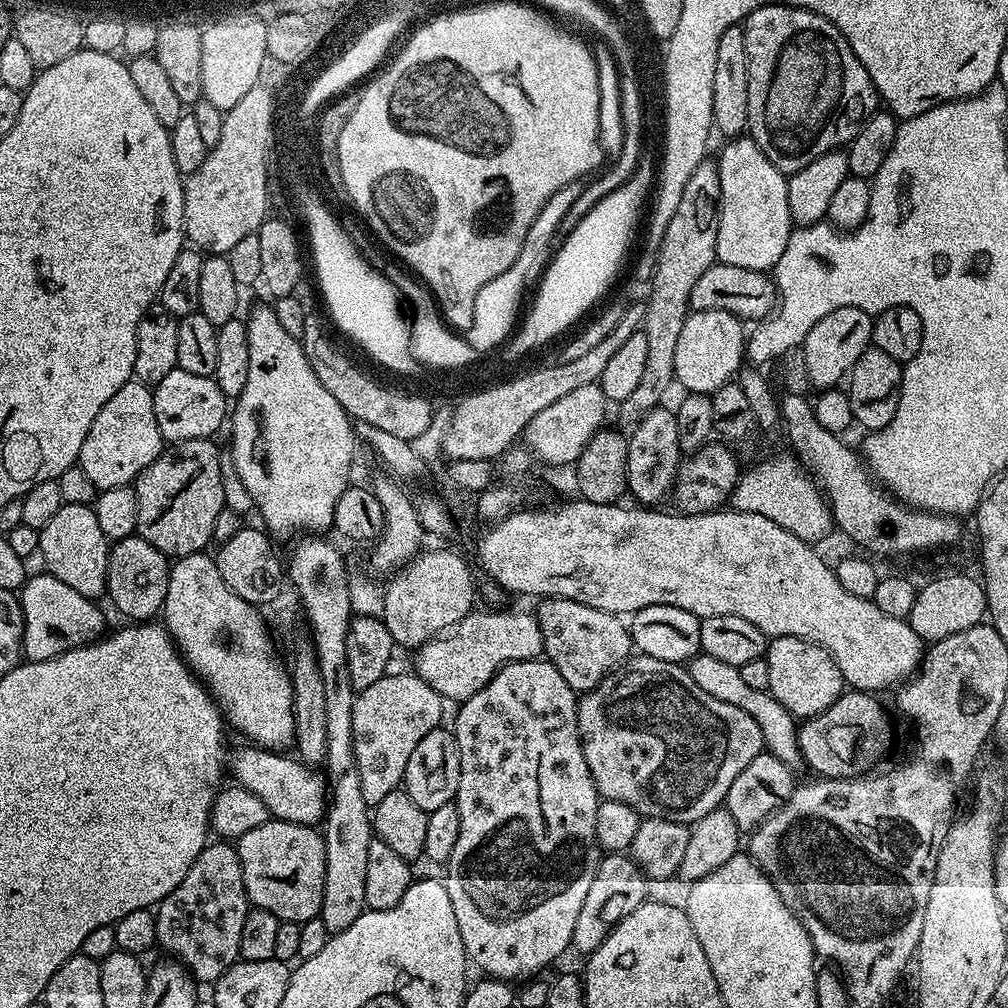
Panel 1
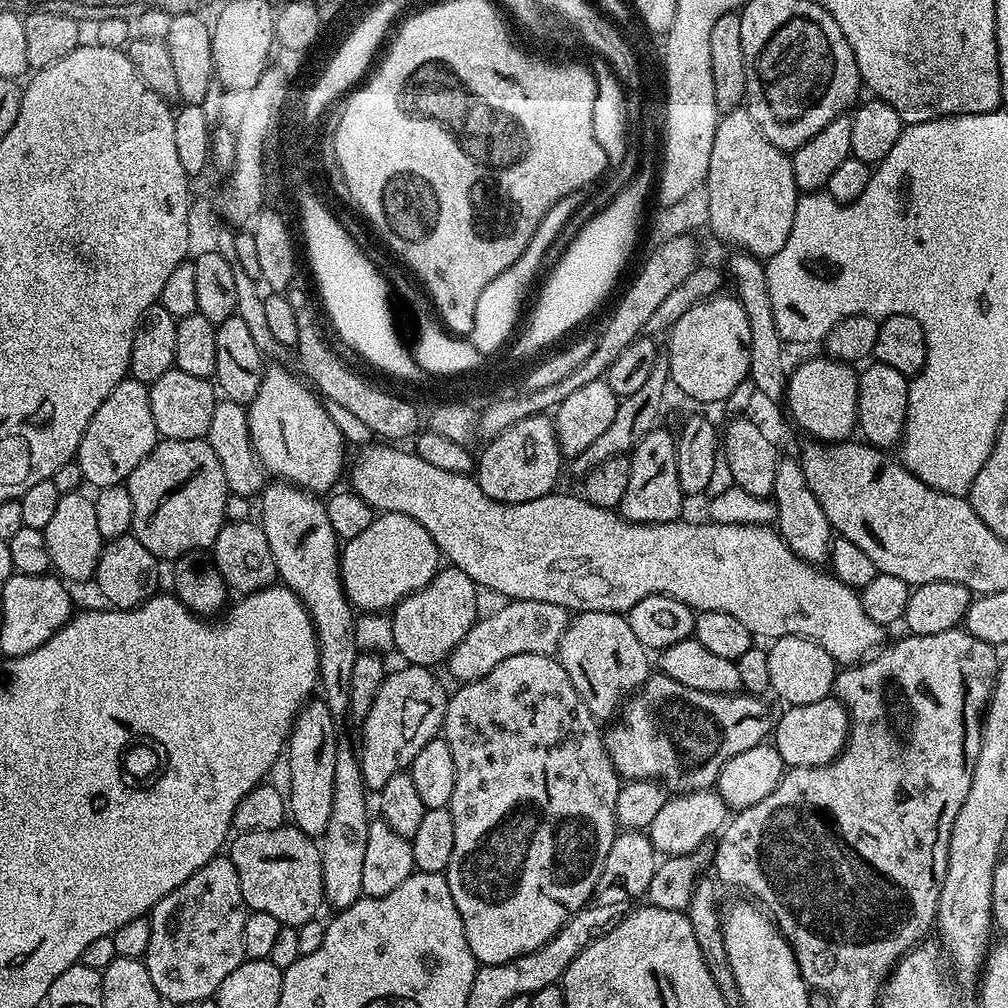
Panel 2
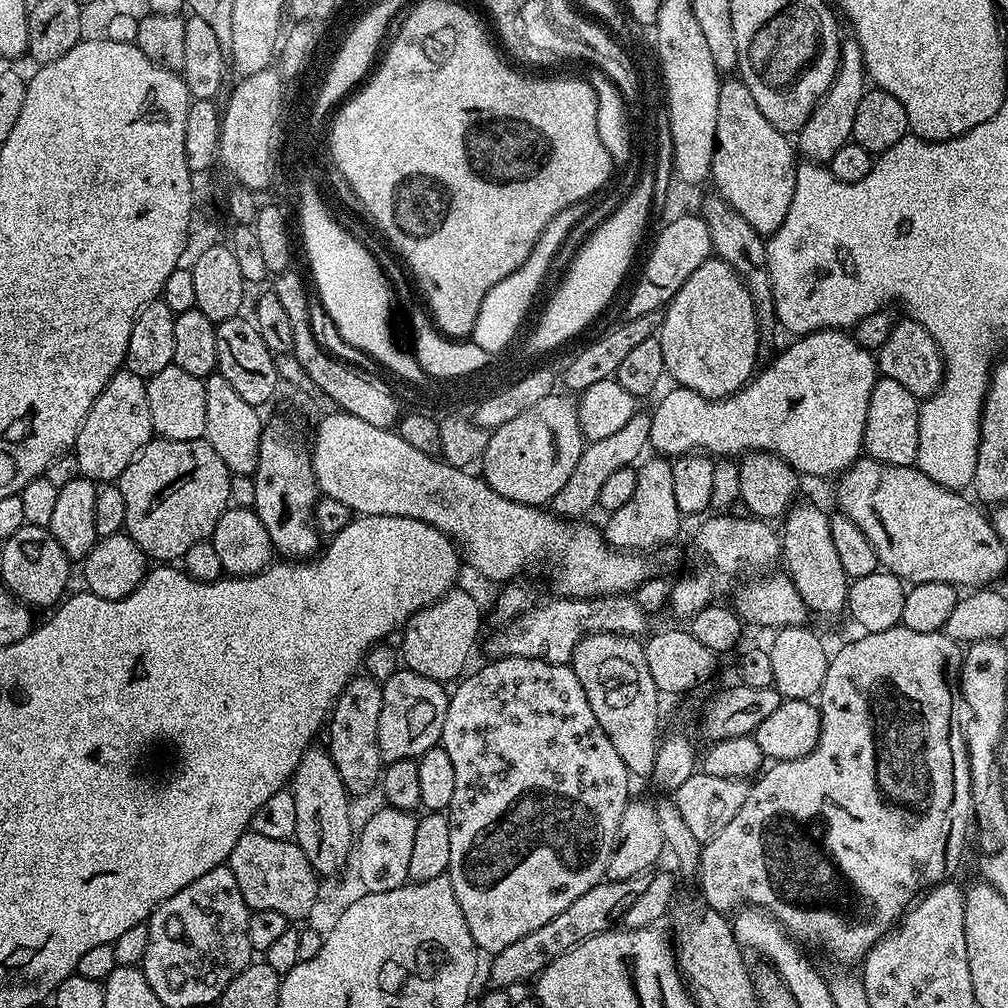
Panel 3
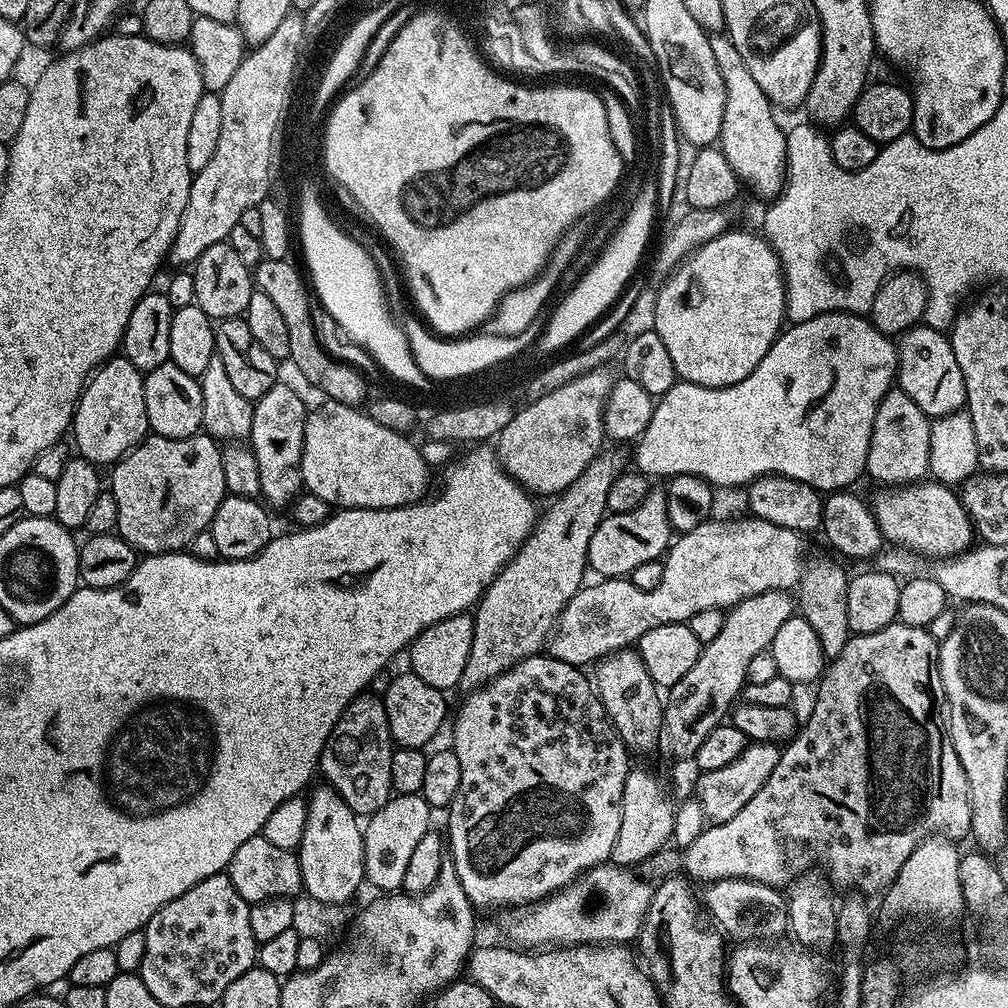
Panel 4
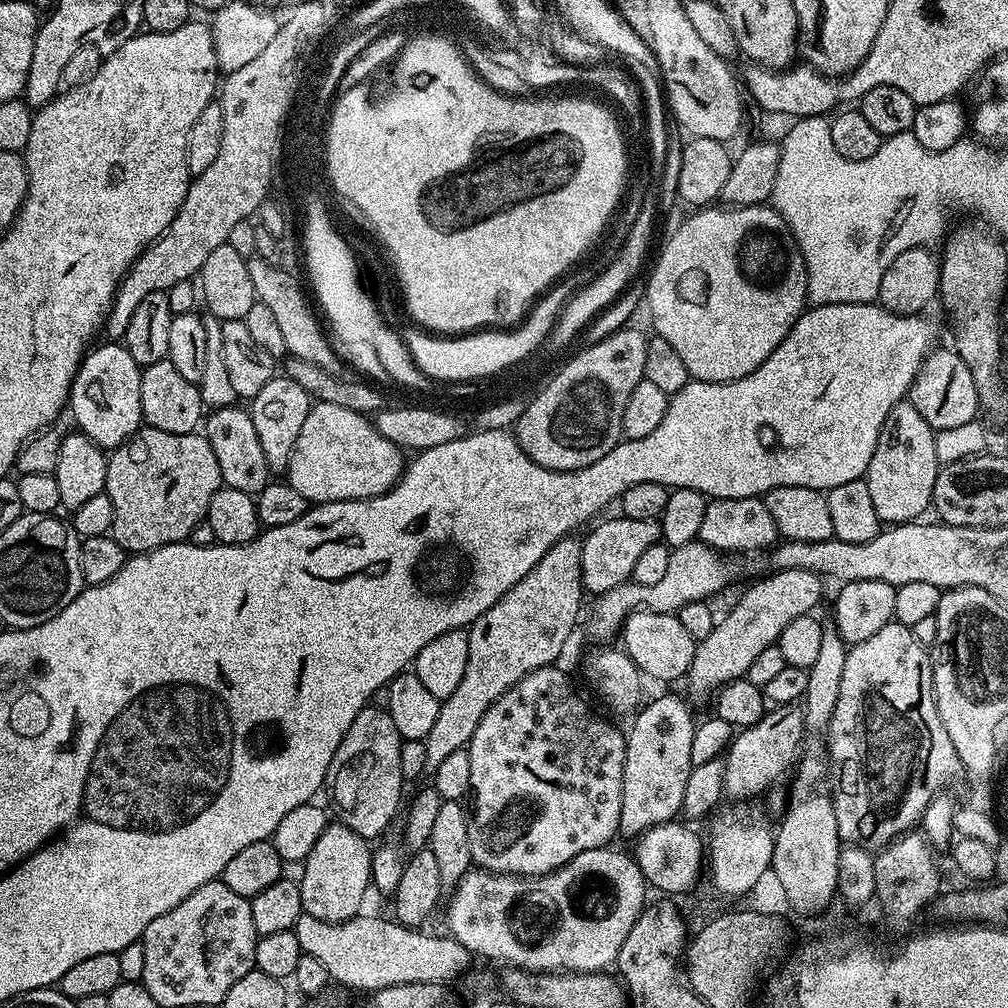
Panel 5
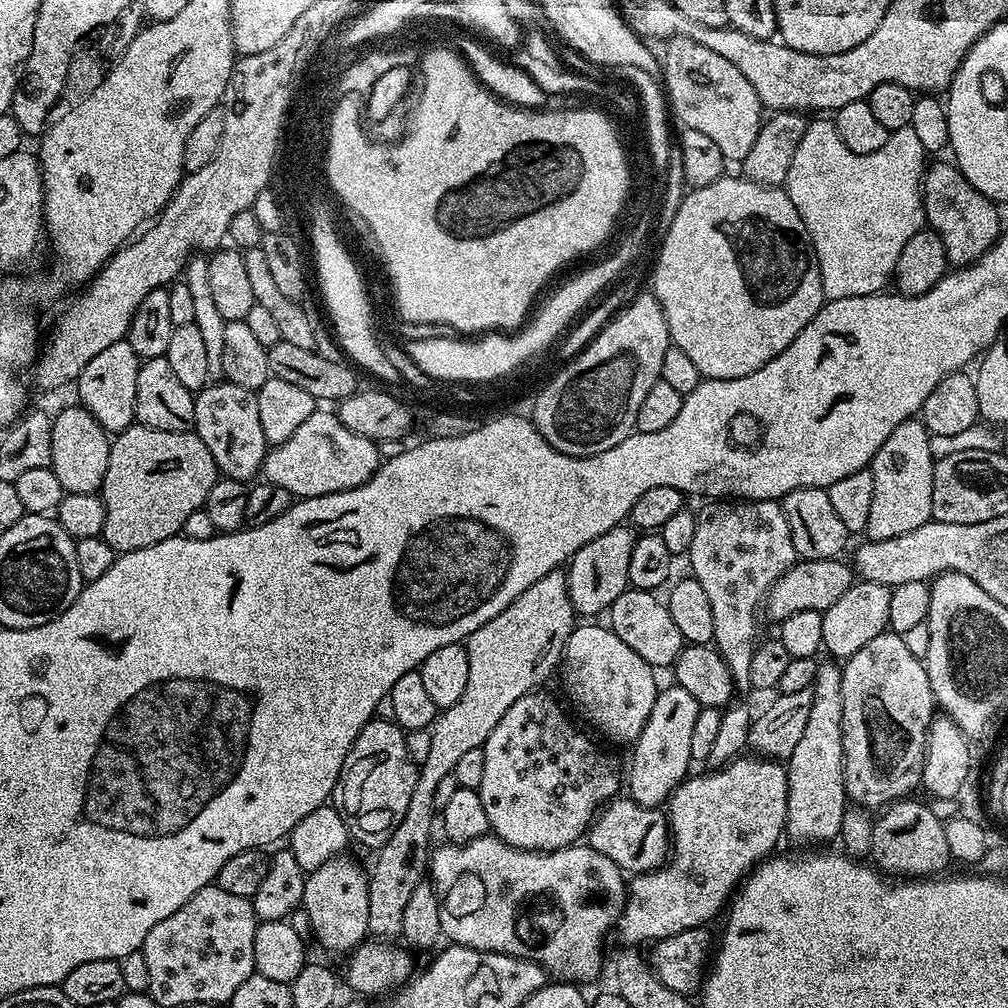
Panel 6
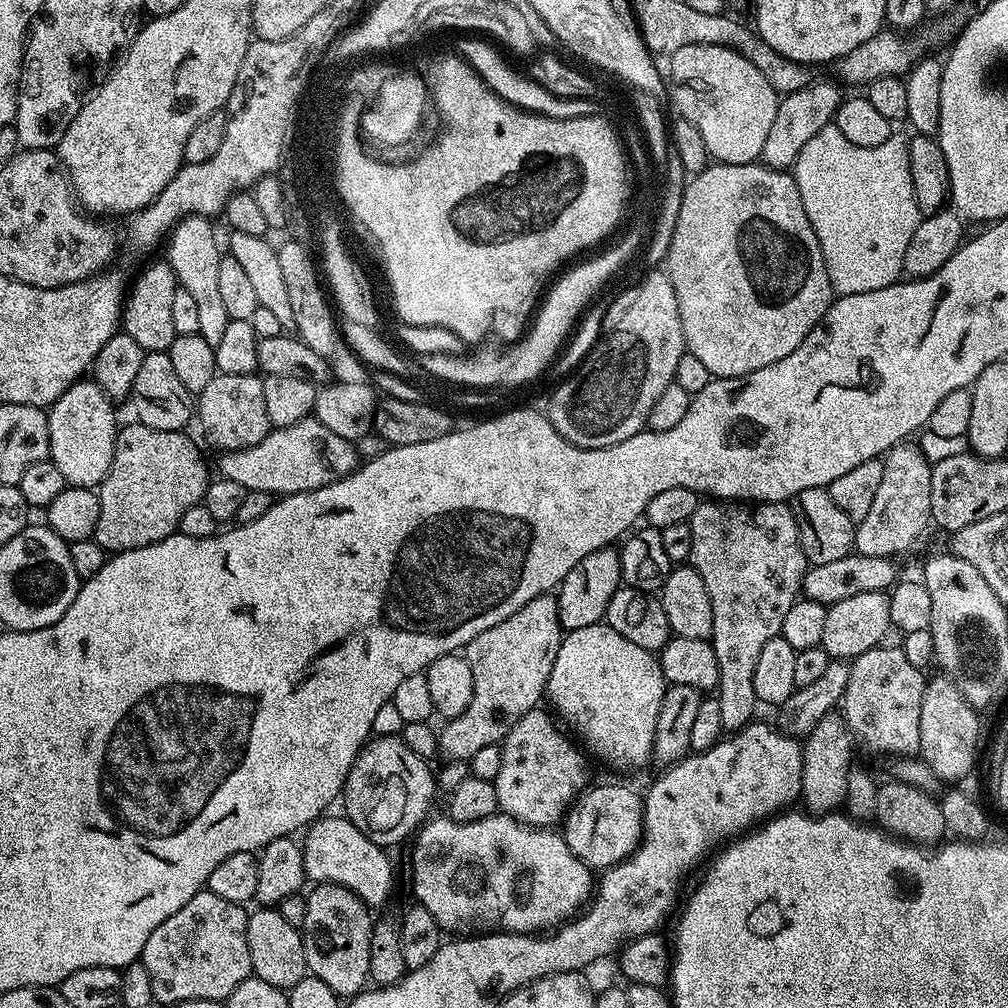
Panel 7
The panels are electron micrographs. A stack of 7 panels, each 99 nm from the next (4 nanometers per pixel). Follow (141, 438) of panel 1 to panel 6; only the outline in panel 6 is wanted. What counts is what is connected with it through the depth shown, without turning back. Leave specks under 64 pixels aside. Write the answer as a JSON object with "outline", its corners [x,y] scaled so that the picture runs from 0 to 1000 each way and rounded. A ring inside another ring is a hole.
{"outline":[[[126,336],[113,339],[113,343],[101,347],[85,359],[85,367],[73,378],[73,386],[79,392],[78,400],[100,421],[104,429],[114,431],[132,420],[135,412],[135,384],[141,355],[129,343]]]}

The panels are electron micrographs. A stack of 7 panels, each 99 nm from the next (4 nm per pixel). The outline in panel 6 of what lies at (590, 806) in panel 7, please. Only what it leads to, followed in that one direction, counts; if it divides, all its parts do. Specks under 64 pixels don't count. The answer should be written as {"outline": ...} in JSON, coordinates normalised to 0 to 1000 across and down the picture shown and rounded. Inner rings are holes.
{"outline":[[[623,790],[610,791],[592,807],[583,824],[584,831],[584,840],[601,848],[616,864],[626,868],[648,865],[658,860],[666,840],[662,809],[653,802],[637,801]]]}

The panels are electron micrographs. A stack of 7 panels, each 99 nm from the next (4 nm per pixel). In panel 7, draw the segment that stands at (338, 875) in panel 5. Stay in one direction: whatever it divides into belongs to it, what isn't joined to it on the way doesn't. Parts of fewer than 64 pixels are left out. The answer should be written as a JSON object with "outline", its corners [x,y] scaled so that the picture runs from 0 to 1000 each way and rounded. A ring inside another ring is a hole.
{"outline":[[[313,877],[310,886],[305,886],[303,899],[303,913],[300,920],[302,930],[302,949],[306,955],[306,964],[319,970],[327,982],[338,990],[354,988],[362,983],[366,975],[367,962],[367,935],[371,913],[368,913],[366,902],[353,889],[352,885],[341,881],[338,877]]]}

